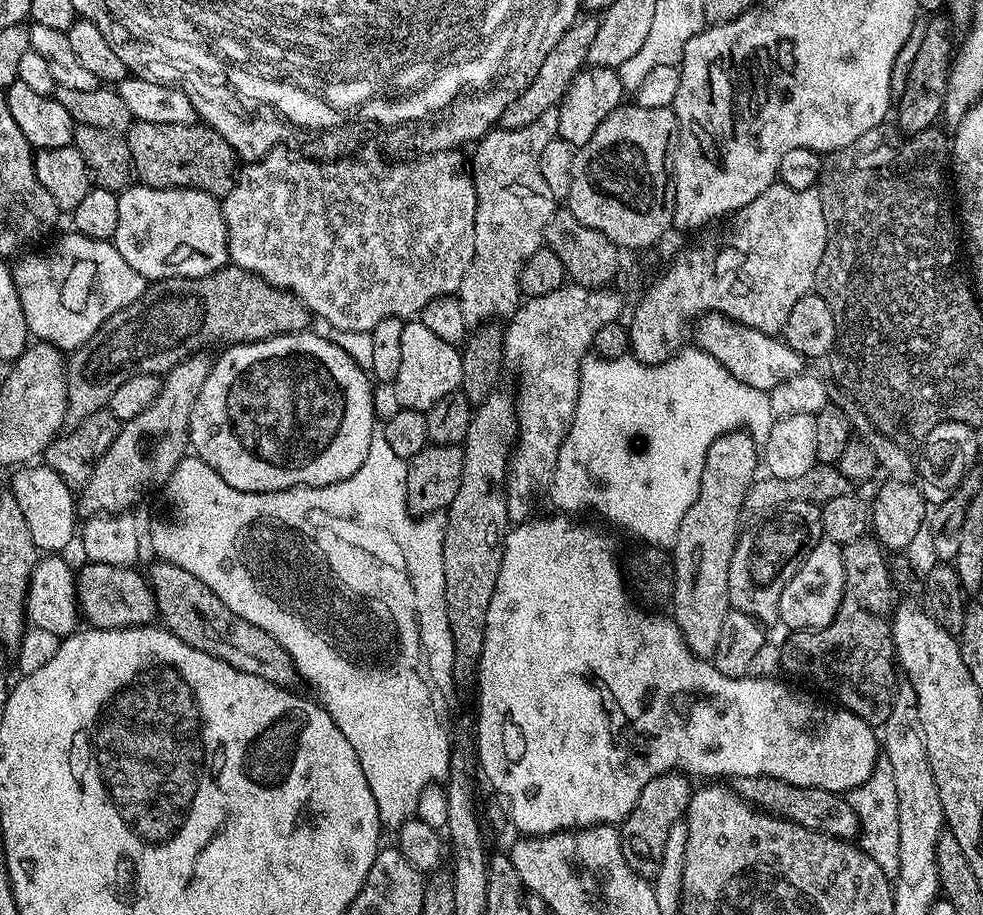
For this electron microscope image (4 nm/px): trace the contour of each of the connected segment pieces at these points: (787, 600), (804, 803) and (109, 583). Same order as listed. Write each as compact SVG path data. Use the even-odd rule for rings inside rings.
M821 538L821 540L808 551L808 557L802 562L798 574L786 582L786 590L782 590L780 599L780 618L779 623L785 624L788 630L815 630L825 628L838 614L838 606L844 597L844 571L842 570L842 547L835 544L832 540Z
M738 776L734 780L734 791L737 792L746 803L753 808L769 816L775 816L782 820L789 820L806 830L821 832L827 836L833 836L835 840L855 841L861 835L858 814L851 808L850 802L839 792L822 790L814 786L794 786L790 782L782 782L778 778L769 776Z
M84 562L75 573L76 602L81 617L88 619L87 623L94 628L142 628L151 625L157 619L156 599L152 597L152 588L143 575L136 573L135 567L106 566Z

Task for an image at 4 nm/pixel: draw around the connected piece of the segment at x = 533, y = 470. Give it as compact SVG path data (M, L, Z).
M568 282L550 294L527 297L507 321L504 328L504 358L507 367L512 367L520 379L520 389L514 392L520 435L516 438L516 446L508 462L508 479L504 485L509 521L523 522L529 519L533 515L532 507L536 499L551 489L554 466L558 466L558 450L572 425L574 410L578 406L580 365L593 347L595 332L607 323L619 321L622 316L620 311L624 308L624 300L612 291L608 288L584 288Z

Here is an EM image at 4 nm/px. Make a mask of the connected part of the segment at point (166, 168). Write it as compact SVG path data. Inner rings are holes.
M137 120L128 129L126 139L135 179L150 188L193 188L223 198L236 184L238 157L235 150L203 122L159 124Z

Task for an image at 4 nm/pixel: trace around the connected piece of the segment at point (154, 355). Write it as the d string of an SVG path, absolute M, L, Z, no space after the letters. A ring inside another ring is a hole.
M225 266L202 278L171 276L149 283L138 299L106 318L104 325L81 348L67 357L67 419L79 422L90 414L101 411L114 390L118 390L118 386L122 386L122 382L132 376L140 376L143 372L166 373L187 356L211 349L211 344L253 344L259 340L269 340L272 336L289 336L295 332L303 332L309 327L308 320L310 321L308 307L295 294L235 266Z

